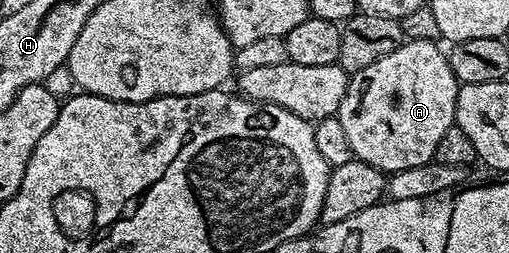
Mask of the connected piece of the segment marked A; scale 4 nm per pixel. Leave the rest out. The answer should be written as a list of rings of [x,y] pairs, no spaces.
[[[407,40],[402,43],[400,48],[396,48],[396,52],[388,52],[388,56],[376,60],[376,64],[368,64],[368,68],[364,68],[352,75],[336,117],[340,120],[340,124],[344,124],[344,132],[348,135],[348,142],[352,144],[352,152],[357,161],[372,164],[377,170],[383,172],[395,172],[408,169],[409,166],[428,164],[433,159],[436,152],[436,144],[440,144],[440,136],[444,136],[444,132],[448,132],[448,128],[455,125],[454,113],[456,112],[458,87],[460,85],[457,76],[454,75],[450,67],[447,51],[445,49],[441,50],[438,45],[437,41],[416,40],[411,42]]]

